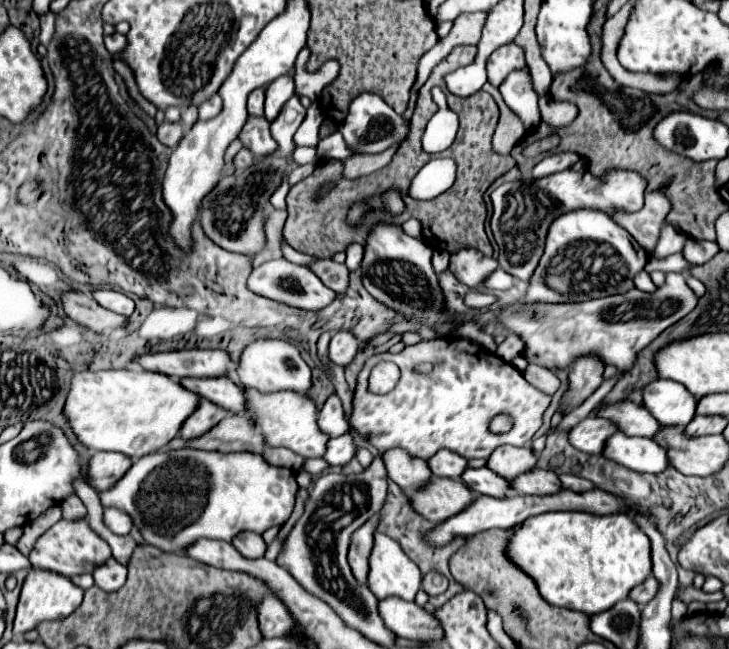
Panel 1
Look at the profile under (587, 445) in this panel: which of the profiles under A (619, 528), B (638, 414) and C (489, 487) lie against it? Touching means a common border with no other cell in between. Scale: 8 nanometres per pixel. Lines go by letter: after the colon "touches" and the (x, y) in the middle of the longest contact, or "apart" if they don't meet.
A: apart
B: touches (609, 420)
C: apart

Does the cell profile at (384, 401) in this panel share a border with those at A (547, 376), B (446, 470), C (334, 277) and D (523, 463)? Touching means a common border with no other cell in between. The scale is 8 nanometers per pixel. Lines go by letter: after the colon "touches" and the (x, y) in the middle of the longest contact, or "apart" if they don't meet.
A: touches (534, 386)
B: touches (449, 450)
C: apart
D: touches (508, 444)

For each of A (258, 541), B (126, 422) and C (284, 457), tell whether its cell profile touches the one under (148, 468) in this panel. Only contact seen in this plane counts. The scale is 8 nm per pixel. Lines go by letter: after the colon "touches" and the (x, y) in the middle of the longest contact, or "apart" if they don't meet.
A: touches (246, 530)
B: touches (150, 452)
C: touches (277, 465)

